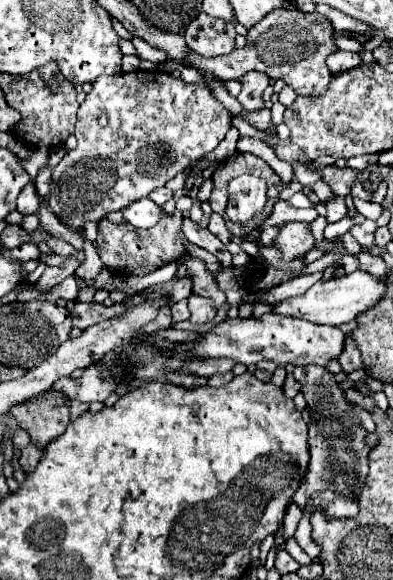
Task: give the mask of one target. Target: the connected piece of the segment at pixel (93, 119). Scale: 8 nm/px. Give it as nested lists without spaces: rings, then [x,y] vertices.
[[[131,71],[97,77],[93,91],[81,103],[77,113],[75,137],[77,147],[69,151],[53,169],[53,183],[49,193],[51,211],[67,221],[73,229],[83,227],[85,221],[99,221],[111,211],[119,211],[151,191],[163,187],[177,173],[185,171],[191,161],[213,151],[231,127],[231,113],[219,103],[205,83],[185,83],[163,71]]]

